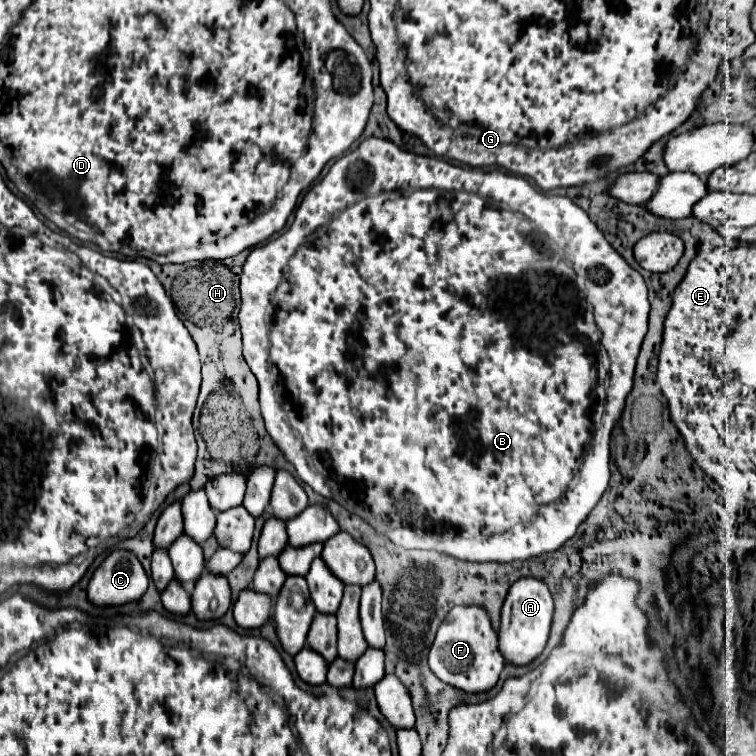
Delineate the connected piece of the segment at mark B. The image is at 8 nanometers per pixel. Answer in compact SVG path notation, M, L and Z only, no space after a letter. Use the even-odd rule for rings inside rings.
M368 137L354 151L340 157L330 167L328 175L308 189L296 209L292 227L288 227L284 235L256 247L248 255L240 275L240 293L244 359L262 387L260 403L268 433L286 459L296 467L298 477L306 485L324 497L340 501L348 511L360 513L362 519L366 519L378 533L390 537L398 547L434 549L470 561L522 561L562 547L570 537L574 537L578 525L588 517L606 491L610 479L610 431L620 419L620 405L624 407L624 399L632 389L636 357L648 331L650 303L644 277L622 259L622 255L592 223L588 213L572 203L572 199L560 195L548 197L534 189L526 179L510 173L452 165L438 157L402 151L388 139ZM578 281L584 281L584 287L580 287ZM602 349L608 351L608 361L612 359L614 367L620 367L620 381L610 379L612 389L604 393L602 409L598 403L596 423L596 419L592 419L592 391L600 377L598 353ZM270 389L274 391L274 401L278 405L268 407L264 403L272 399L268 395ZM606 415L608 423L600 421L600 417L604 419Z

